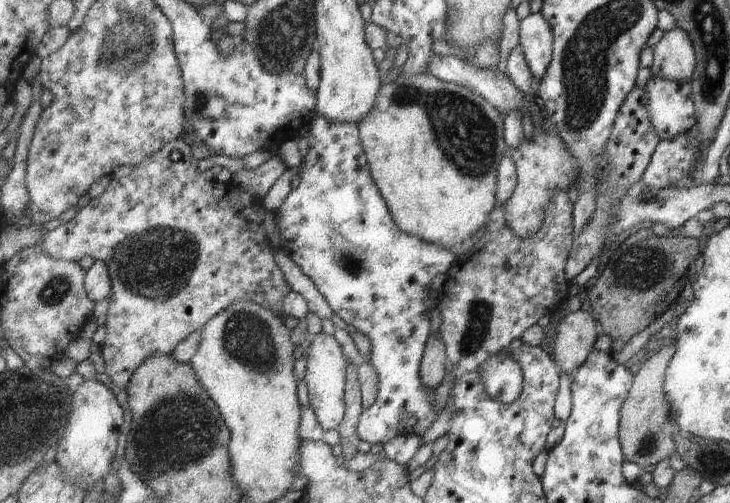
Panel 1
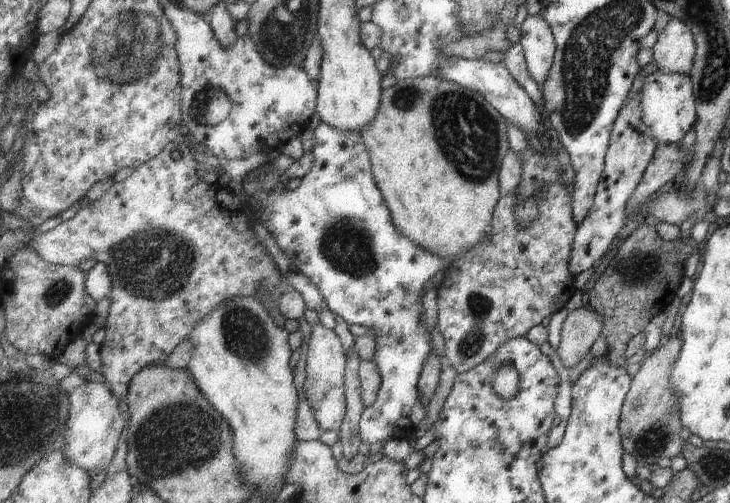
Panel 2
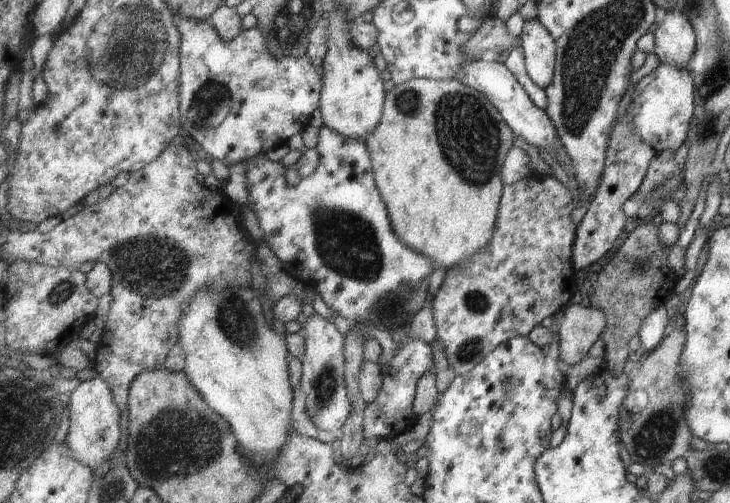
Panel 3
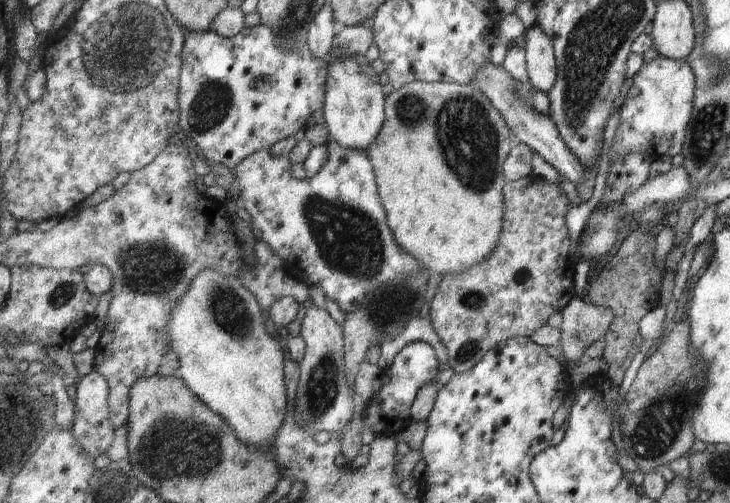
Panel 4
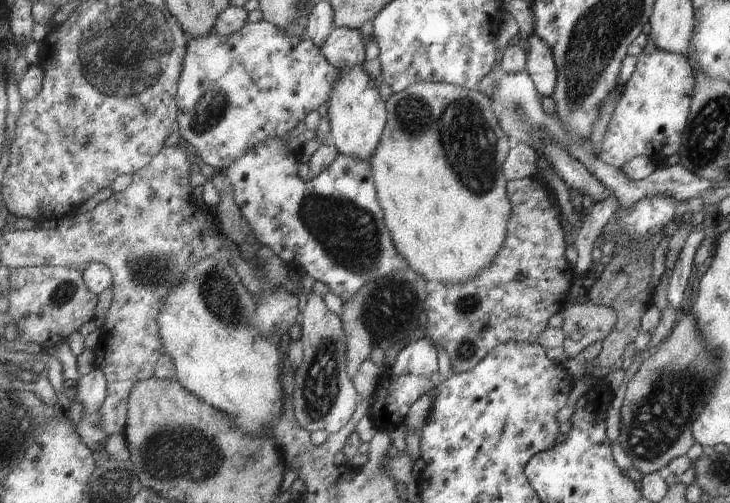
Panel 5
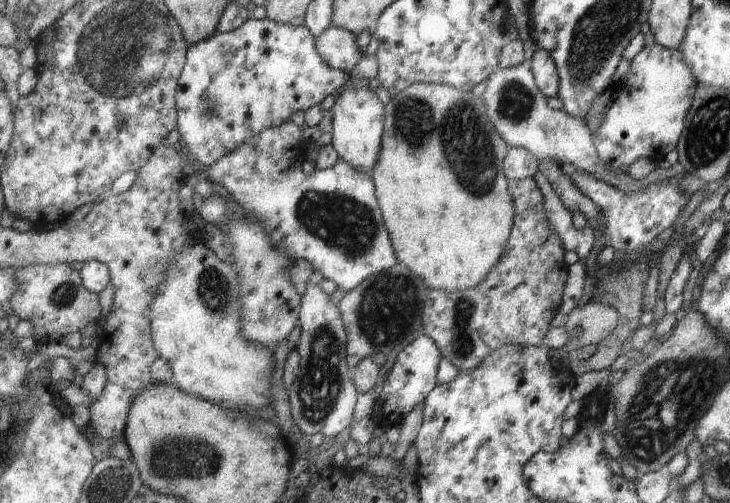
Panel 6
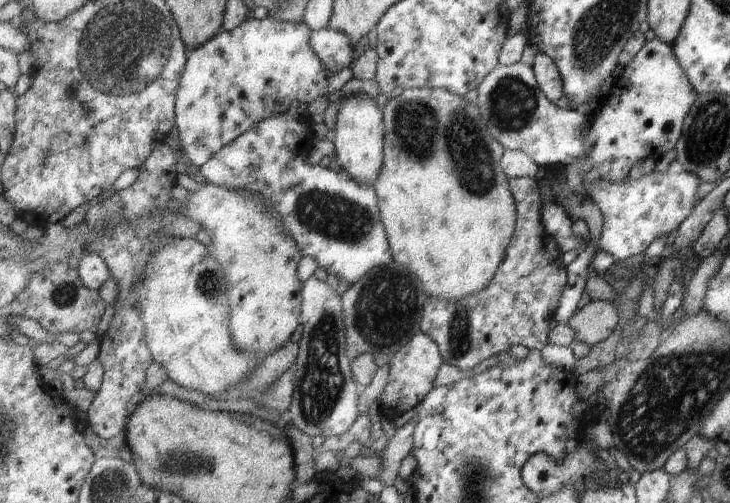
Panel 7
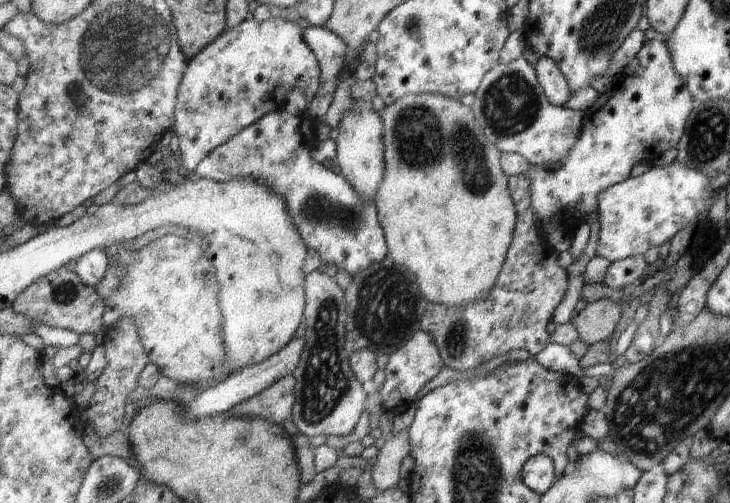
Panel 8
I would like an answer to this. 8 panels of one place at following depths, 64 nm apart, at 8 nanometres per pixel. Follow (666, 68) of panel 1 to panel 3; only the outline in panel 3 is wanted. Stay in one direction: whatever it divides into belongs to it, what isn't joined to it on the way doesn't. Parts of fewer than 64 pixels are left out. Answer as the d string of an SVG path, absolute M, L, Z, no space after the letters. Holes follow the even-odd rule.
M673 8L667 12L658 12L655 21L657 26L652 33L653 54L659 64L685 68L695 46L694 32L687 16L681 10Z

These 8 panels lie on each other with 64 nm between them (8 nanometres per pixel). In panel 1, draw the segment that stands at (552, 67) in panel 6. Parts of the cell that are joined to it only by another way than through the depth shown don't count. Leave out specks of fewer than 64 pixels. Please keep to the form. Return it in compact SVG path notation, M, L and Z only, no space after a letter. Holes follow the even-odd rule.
M542 12L531 13L520 22L519 44L538 84L547 74L554 50L554 32Z

